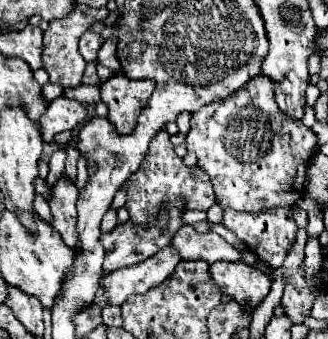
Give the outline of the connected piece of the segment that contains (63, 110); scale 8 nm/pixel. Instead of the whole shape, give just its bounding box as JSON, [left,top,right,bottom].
[40,96,86,142]

